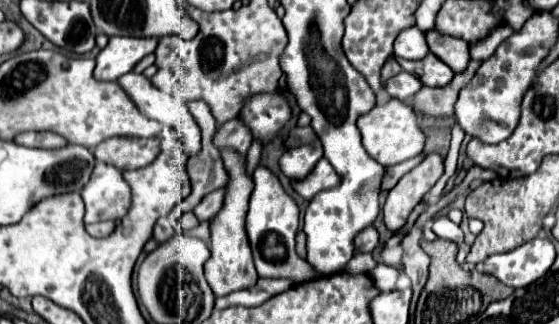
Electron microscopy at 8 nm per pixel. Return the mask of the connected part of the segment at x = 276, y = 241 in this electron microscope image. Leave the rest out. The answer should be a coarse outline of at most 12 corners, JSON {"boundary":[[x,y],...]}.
{"boundary":[[256,167],[246,231],[258,277],[318,277],[294,251],[296,201]]}

